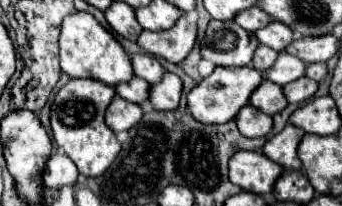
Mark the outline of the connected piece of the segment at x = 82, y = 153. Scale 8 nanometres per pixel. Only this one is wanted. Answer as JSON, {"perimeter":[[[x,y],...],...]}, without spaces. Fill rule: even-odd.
{"perimeter":[[[71,79],[65,83],[51,105],[51,133],[57,145],[71,157],[79,173],[85,177],[97,177],[107,171],[121,151],[121,143],[115,133],[105,125],[105,109],[115,97],[115,89],[95,79]]]}

